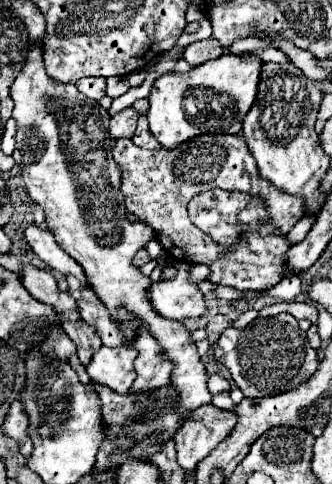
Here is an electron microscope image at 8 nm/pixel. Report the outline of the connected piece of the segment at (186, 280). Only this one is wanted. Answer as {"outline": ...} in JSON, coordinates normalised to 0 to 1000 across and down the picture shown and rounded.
{"outline":[[[533,543],[530,574],[482,579],[452,591],[452,616],[470,645],[512,661],[590,657],[620,645],[620,620],[596,587],[572,579],[572,545]]]}

